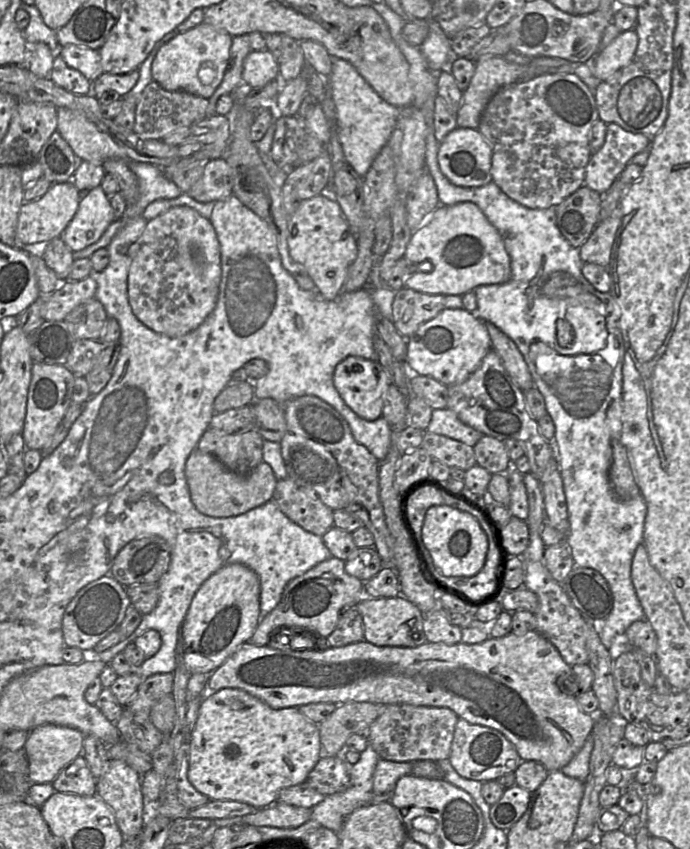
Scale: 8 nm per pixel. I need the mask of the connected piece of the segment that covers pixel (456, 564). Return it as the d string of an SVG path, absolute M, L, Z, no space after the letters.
M446 505L428 508L422 527L422 539L434 565L444 576L472 577L484 566L488 551L487 528L471 510Z

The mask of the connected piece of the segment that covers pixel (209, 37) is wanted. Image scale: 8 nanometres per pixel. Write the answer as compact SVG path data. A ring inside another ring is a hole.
M204 22L177 35L163 45L152 62L152 79L167 91L185 91L209 99L220 85L227 69L232 36Z

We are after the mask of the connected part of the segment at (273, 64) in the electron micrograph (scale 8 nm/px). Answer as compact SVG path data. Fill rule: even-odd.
M268 49L252 50L244 59L242 82L246 89L260 88L279 78L279 64Z

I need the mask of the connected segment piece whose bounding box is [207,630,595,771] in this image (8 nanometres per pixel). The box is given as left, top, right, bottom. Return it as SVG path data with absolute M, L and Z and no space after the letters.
M537 630L529 631L524 635L516 635L513 632L494 638L489 637L481 643L446 644L443 642L426 642L418 647L395 647L376 646L362 640L341 647L329 647L326 650L293 650L291 647L271 648L268 645L256 645L251 641L241 644L238 649L220 665L212 675L207 684L210 693L215 693L223 688L242 689L252 696L260 699L274 709L300 707L310 703L334 703L340 705L349 702L370 702L374 704L409 704L413 706L446 707L454 711L461 719L470 724L487 726L502 733L512 743L523 761L535 761L541 763L548 771L556 771L566 766L570 760L583 747L586 739L590 736L595 725L595 716L583 712L576 700L576 696L566 692L566 684L571 683L572 669L568 665L556 647L548 641Z

